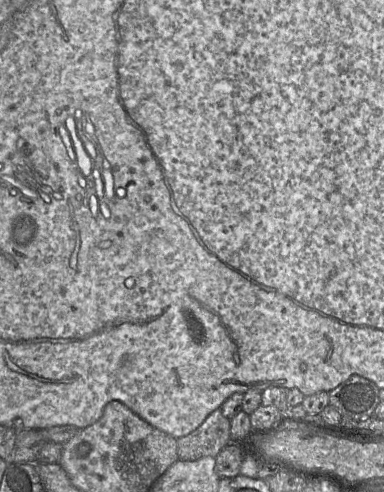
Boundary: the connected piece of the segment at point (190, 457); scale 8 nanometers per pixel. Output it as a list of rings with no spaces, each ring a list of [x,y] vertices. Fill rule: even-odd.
[[[220,406],[196,430],[177,439],[178,458],[180,460],[194,461],[206,456],[216,457],[230,442],[231,420],[223,415]]]

